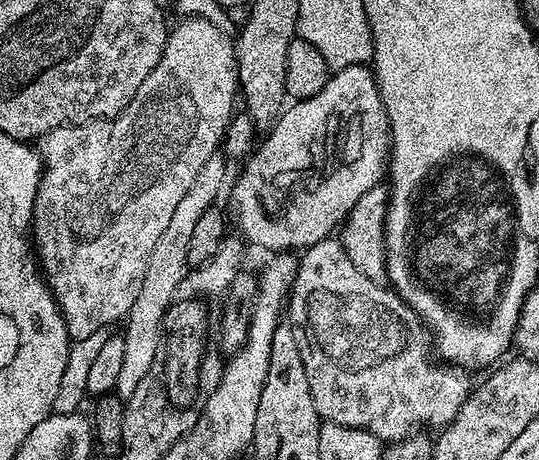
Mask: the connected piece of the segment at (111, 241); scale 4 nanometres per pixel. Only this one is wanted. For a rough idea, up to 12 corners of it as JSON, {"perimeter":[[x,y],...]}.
{"perimeter":[[169,29],[112,119],[39,138],[31,240],[73,341],[128,318],[238,104]]}

